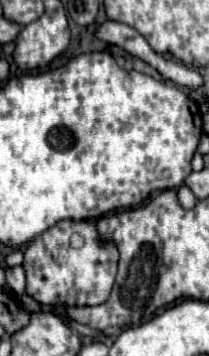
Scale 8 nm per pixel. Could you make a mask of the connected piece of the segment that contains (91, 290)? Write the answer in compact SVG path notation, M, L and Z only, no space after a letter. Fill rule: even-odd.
M65 219L59 225L47 229L29 243L25 249L25 273L27 273L27 293L39 301L43 307L67 305L67 307L87 307L101 305L113 287L117 275L119 249L111 241L101 241L93 221L71 221ZM79 233L83 237L83 247L71 247L71 235Z

